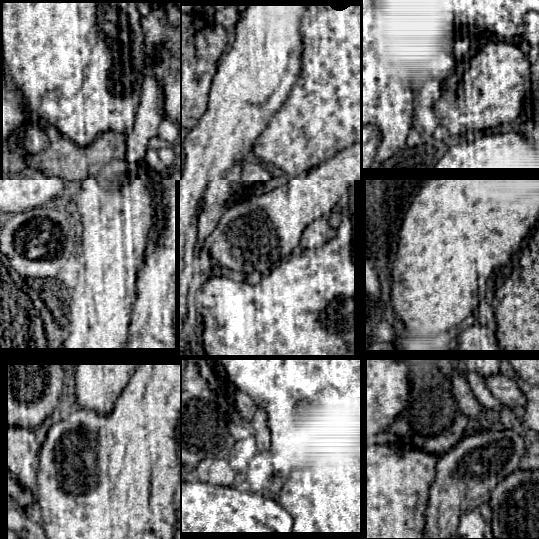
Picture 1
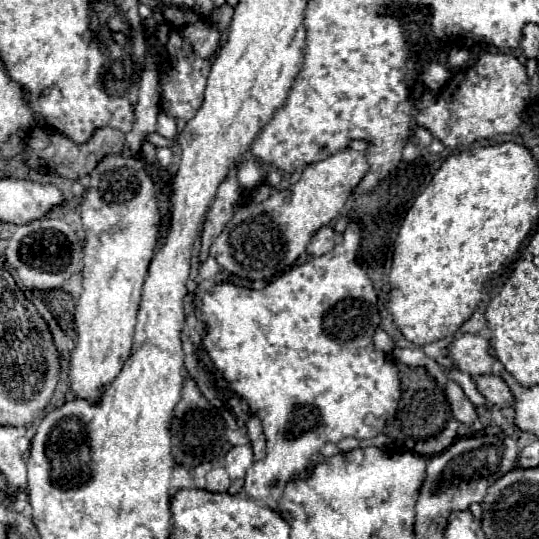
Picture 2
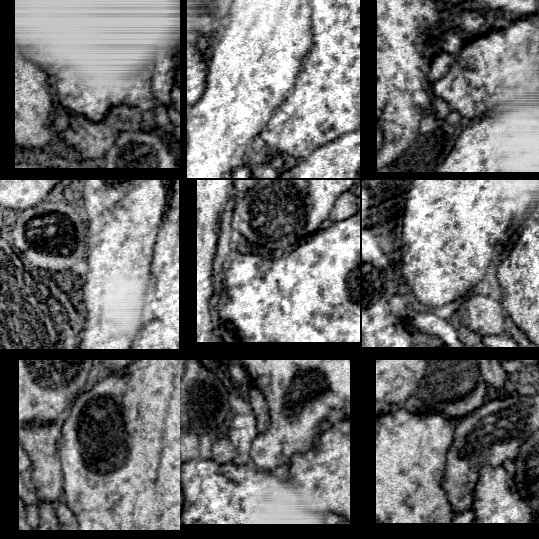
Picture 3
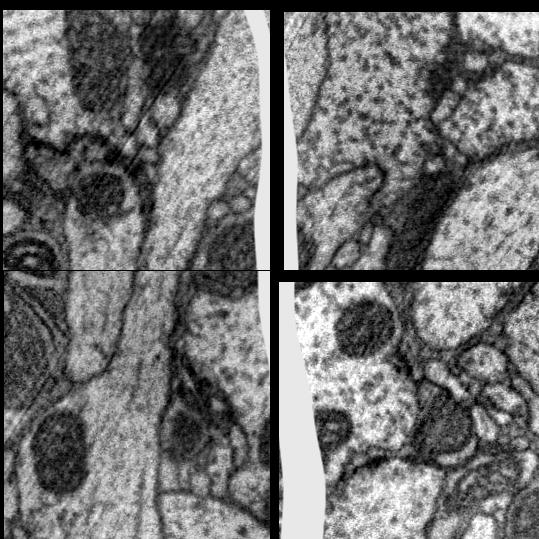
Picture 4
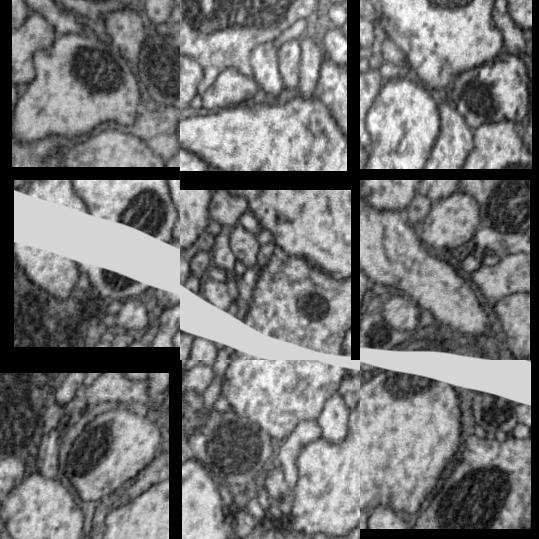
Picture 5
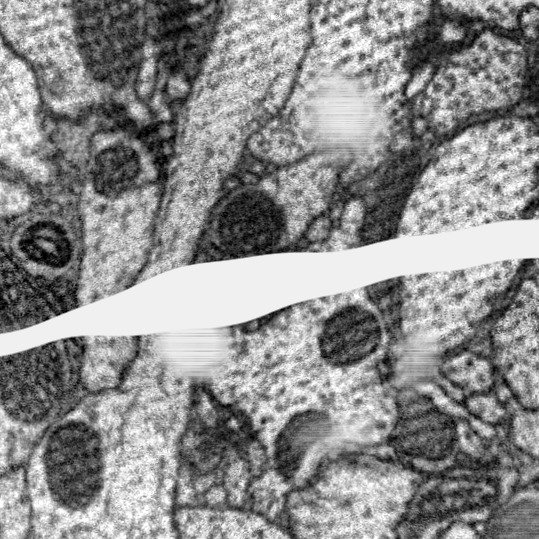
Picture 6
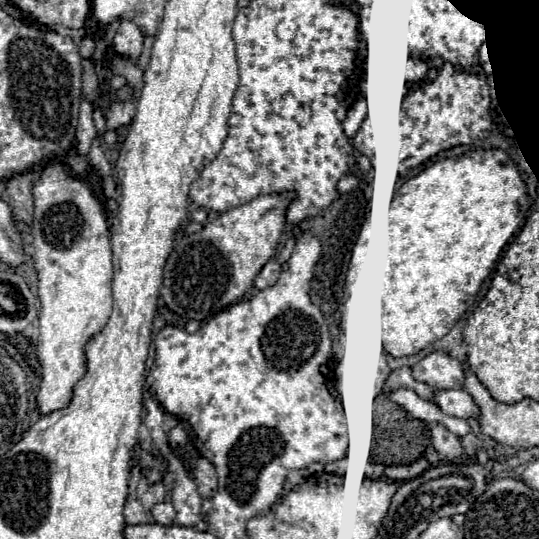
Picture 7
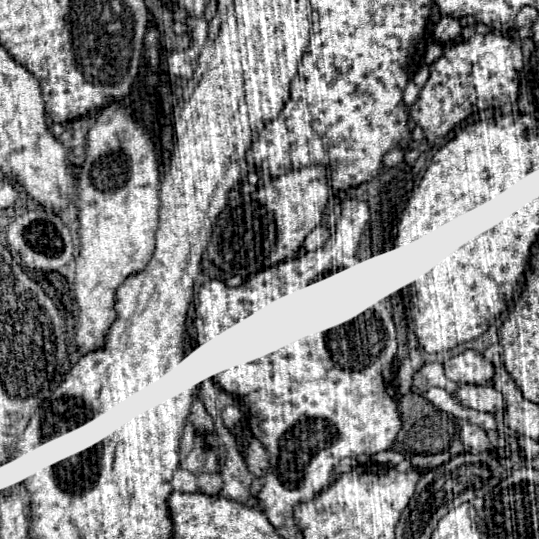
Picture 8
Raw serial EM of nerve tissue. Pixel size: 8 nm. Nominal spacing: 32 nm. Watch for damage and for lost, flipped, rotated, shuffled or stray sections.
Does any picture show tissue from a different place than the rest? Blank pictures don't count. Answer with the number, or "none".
5

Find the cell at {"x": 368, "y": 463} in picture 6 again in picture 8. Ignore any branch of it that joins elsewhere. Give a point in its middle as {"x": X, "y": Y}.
{"x": 356, "y": 518}

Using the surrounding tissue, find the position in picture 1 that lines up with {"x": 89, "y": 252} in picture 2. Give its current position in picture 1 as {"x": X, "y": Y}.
{"x": 84, "y": 240}

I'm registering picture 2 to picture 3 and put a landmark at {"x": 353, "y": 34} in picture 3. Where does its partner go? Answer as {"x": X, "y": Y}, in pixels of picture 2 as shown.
{"x": 349, "y": 55}

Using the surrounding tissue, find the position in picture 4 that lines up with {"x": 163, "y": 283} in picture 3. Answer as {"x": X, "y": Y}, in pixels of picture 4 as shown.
{"x": 141, "y": 308}

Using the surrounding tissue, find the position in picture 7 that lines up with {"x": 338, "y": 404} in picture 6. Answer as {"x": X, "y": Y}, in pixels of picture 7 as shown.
{"x": 289, "y": 417}

